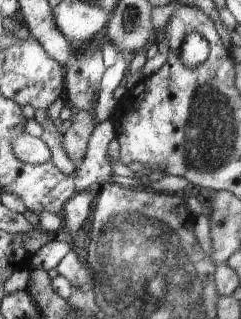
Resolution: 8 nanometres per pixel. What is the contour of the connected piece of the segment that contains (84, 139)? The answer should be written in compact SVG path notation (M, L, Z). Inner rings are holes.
M80 110L72 119L70 129L63 133L61 141L68 158L78 165L86 156L89 140L97 127L94 111Z

